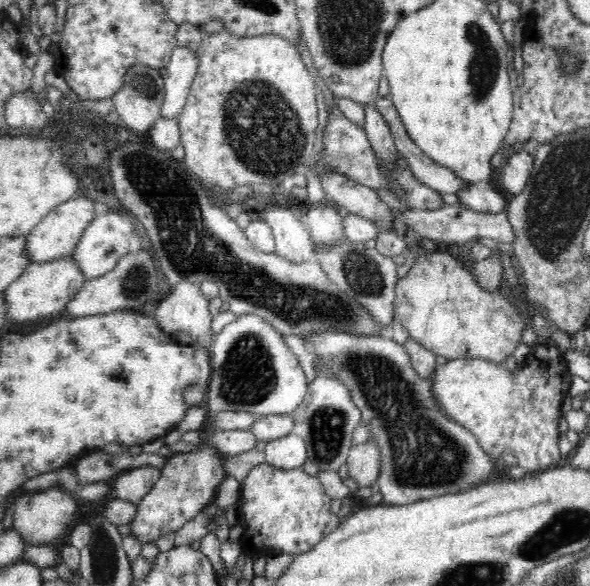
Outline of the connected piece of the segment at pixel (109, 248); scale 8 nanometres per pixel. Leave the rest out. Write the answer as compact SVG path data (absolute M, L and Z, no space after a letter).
M112 206L112 210L108 210L106 214L96 215L72 252L72 259L82 271L84 278L93 279L110 272L118 260L129 253L128 244L134 232L135 227L128 213L122 209L116 210L116 206Z

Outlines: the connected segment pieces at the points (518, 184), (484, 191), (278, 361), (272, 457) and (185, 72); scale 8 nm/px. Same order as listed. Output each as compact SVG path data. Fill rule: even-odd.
M524 150L510 156L506 166L501 168L499 174L501 190L512 196L522 192L530 178L533 166L534 155L531 156Z
M470 185L456 193L460 204L474 212L485 214L501 214L506 212L506 202L500 192L483 185Z
M239 315L214 336L210 348L213 372L206 386L208 414L224 411L288 414L302 404L308 392L308 380L282 335L262 317Z
M295 433L262 445L266 463L282 470L300 468L306 462L307 446Z
M174 47L168 73L163 78L165 98L161 107L162 118L177 118L187 102L189 90L195 80L199 60L192 48Z

